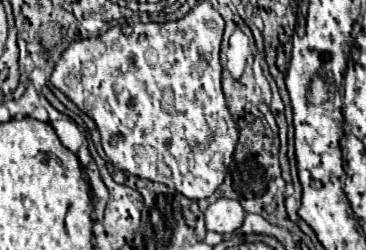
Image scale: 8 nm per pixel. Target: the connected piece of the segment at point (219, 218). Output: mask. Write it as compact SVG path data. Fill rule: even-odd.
M218 198L214 204L208 206L204 218L206 218L206 228L212 232L220 234L230 234L236 228L242 226L244 222L244 208L240 206L238 200L230 198Z

